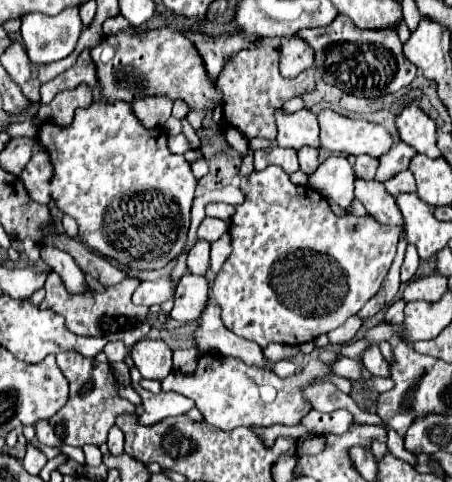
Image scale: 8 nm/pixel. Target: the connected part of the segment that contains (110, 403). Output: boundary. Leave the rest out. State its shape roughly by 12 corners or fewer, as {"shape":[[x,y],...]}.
{"shape":[[80,352],[56,362],[70,398],[36,422],[48,446],[104,444],[118,396],[110,364]]}

